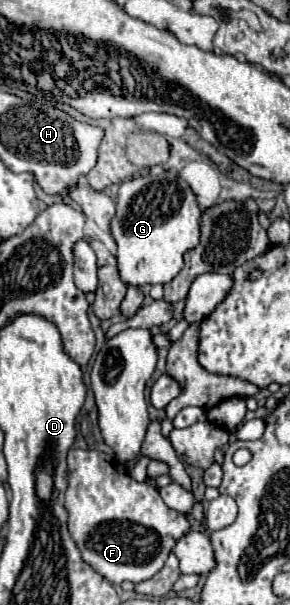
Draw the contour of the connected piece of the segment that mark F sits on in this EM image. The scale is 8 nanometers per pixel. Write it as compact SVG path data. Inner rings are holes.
M71 449L67 465L71 473L65 493L69 533L81 549L83 561L111 583L139 583L155 577L179 537L191 531L187 515L169 509L151 481L137 483L131 479L127 467L113 455L95 449Z

